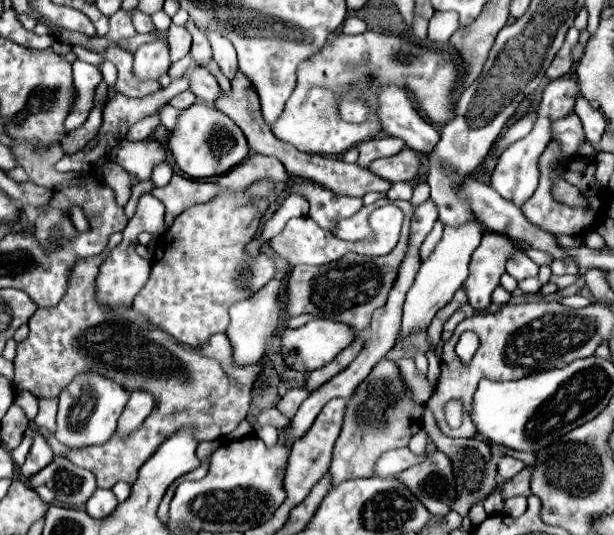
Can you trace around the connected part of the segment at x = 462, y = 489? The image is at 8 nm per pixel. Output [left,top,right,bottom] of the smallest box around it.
[424,409,496,515]

